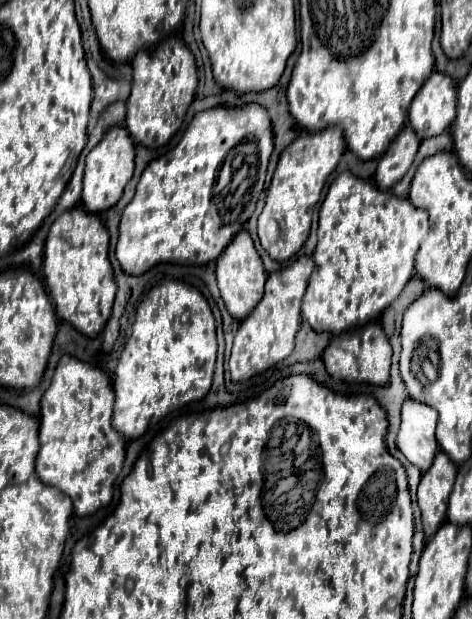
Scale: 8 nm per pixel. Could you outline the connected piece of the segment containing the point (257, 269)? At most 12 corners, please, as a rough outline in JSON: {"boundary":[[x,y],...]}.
{"boundary":[[249,231],[217,259],[227,311],[239,321],[263,299],[267,273]]}

